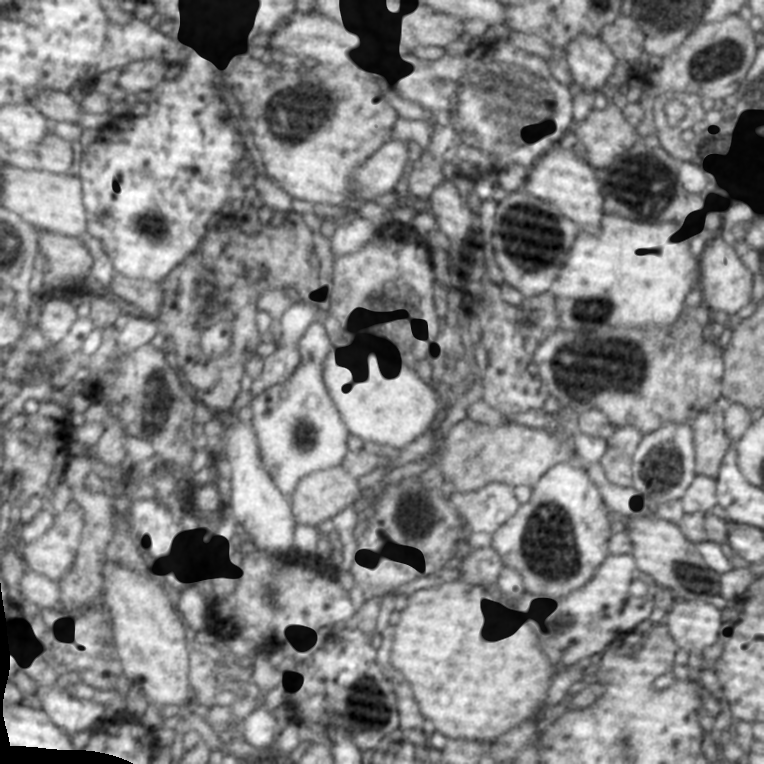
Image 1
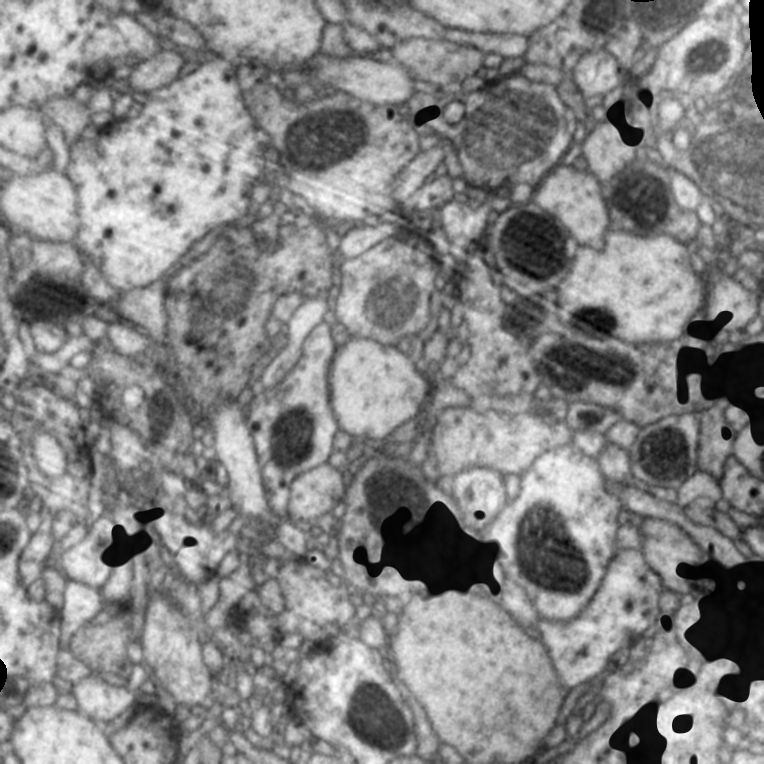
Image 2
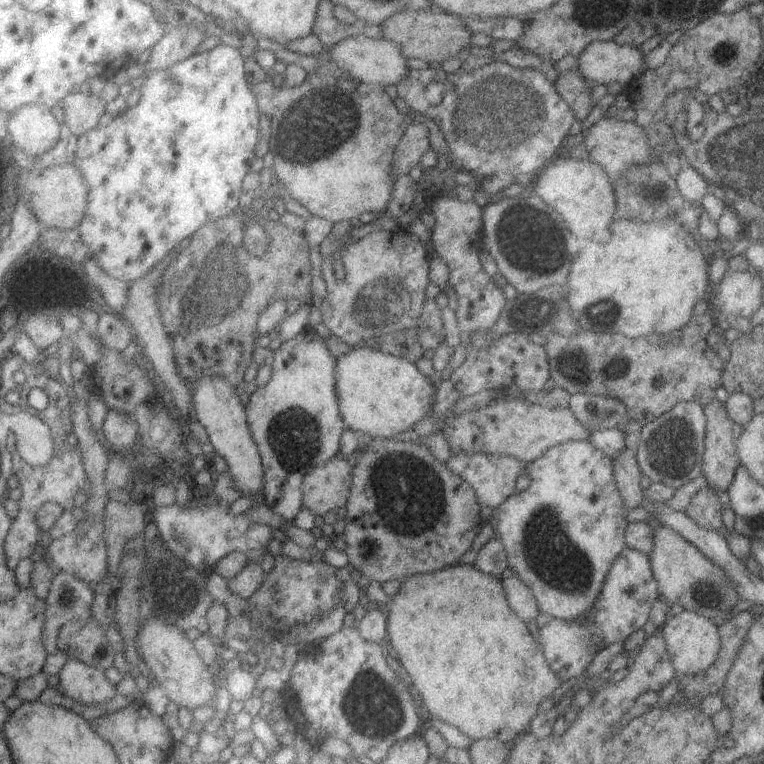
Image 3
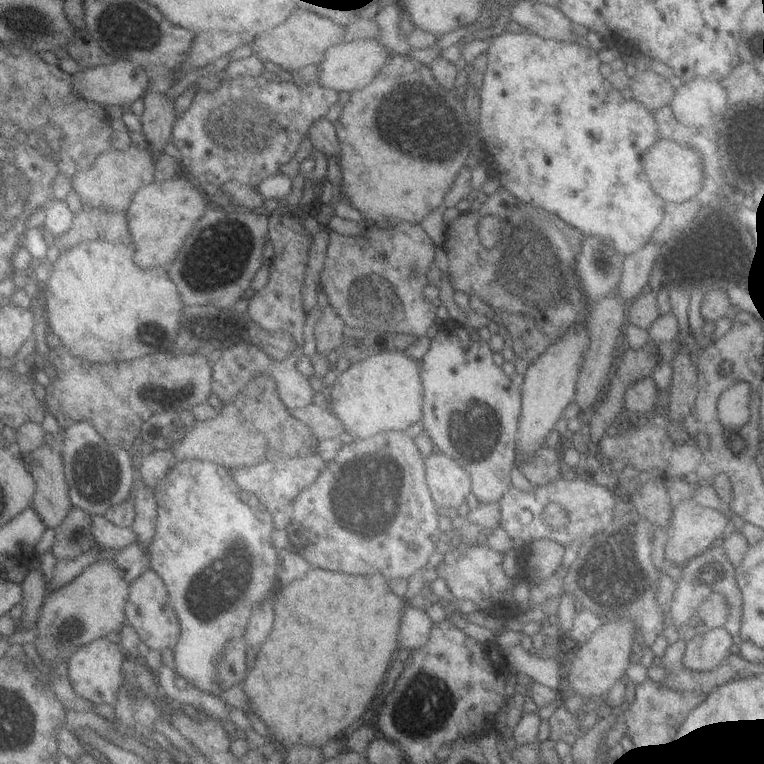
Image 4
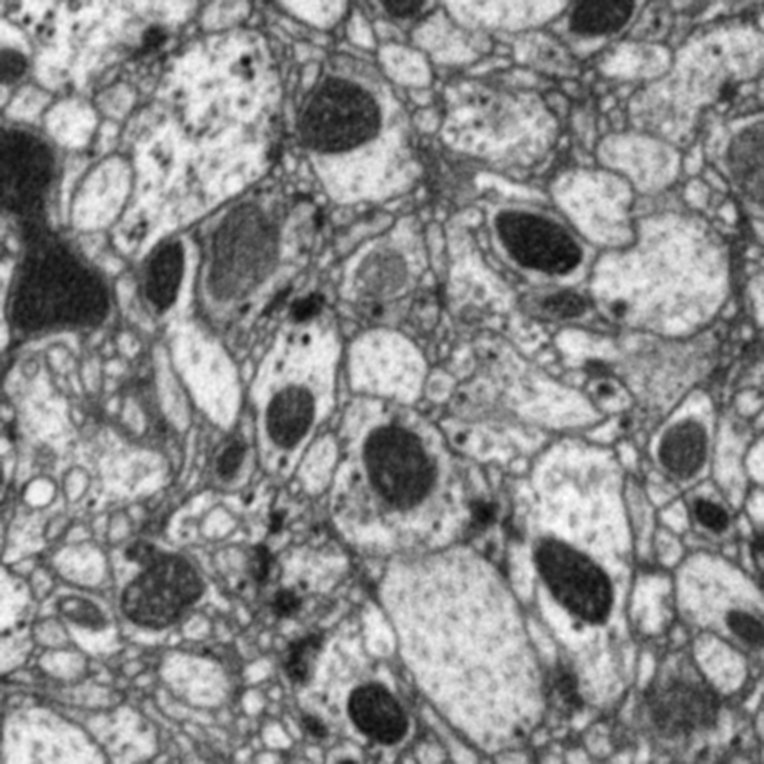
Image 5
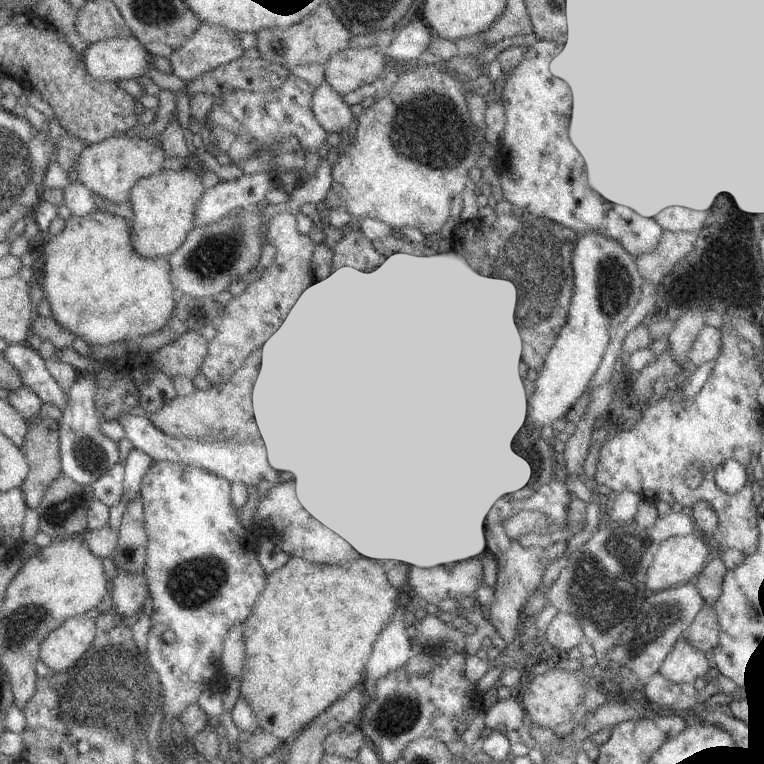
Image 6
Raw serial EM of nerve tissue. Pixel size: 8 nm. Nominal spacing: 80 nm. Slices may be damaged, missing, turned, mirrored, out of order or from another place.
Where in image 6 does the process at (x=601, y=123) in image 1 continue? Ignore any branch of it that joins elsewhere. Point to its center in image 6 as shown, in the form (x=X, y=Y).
(x=110, y=168)

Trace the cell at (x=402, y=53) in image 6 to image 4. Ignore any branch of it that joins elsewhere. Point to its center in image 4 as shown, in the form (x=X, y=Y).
(x=389, y=19)

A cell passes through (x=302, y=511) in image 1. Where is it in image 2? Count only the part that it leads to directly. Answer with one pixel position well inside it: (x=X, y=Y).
(x=314, y=493)

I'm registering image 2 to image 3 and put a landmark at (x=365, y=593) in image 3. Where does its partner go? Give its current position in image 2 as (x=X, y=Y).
(x=359, y=602)

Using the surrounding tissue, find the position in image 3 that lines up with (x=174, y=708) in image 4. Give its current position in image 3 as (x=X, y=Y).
(x=617, y=688)

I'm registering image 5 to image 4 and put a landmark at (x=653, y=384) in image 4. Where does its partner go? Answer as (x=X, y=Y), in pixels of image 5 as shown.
(x=120, y=420)

